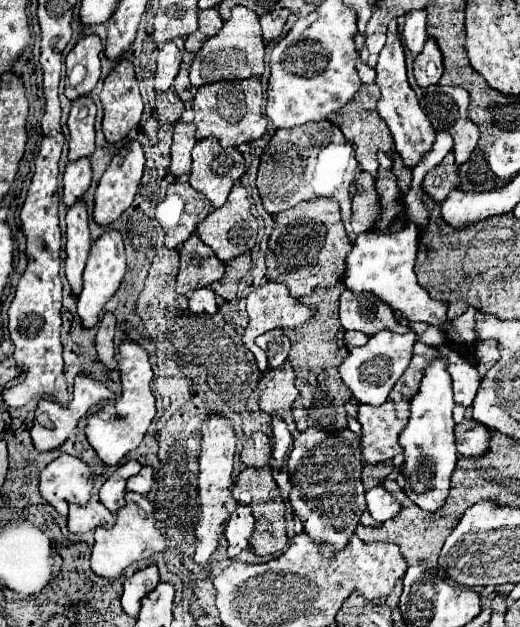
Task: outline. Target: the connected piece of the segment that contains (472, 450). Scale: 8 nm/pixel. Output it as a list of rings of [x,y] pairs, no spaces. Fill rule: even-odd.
[[[464,419],[456,425],[456,449],[464,457],[476,457],[488,449],[490,431],[484,425],[478,425],[474,419]]]

